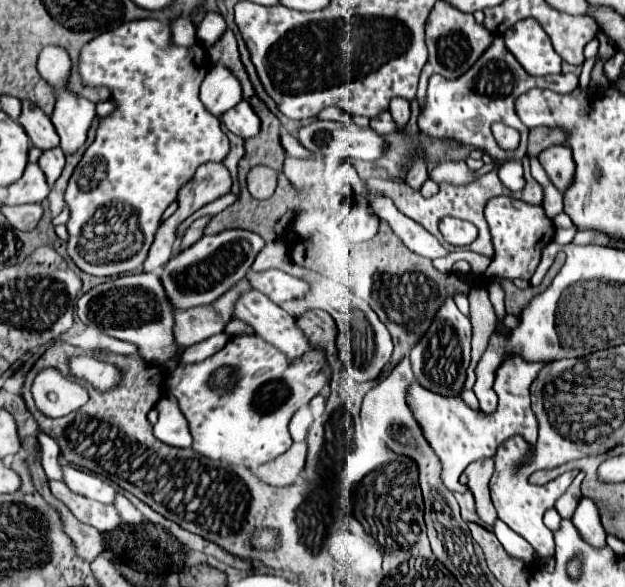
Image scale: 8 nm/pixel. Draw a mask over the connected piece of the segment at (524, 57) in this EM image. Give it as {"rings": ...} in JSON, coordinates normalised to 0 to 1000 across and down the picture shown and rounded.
{"rings":[[[835,32],[819,43],[806,56],[806,73],[848,128],[896,124],[899,101],[858,32]]]}

